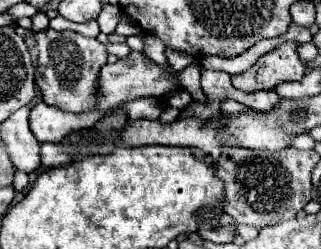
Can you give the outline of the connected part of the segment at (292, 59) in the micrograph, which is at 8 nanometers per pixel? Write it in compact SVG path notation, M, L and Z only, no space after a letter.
M282 42L272 52L266 52L258 58L258 62L238 74L232 76L232 86L244 92L256 90L274 90L282 82L296 82L304 76L304 66L298 56L298 42Z

